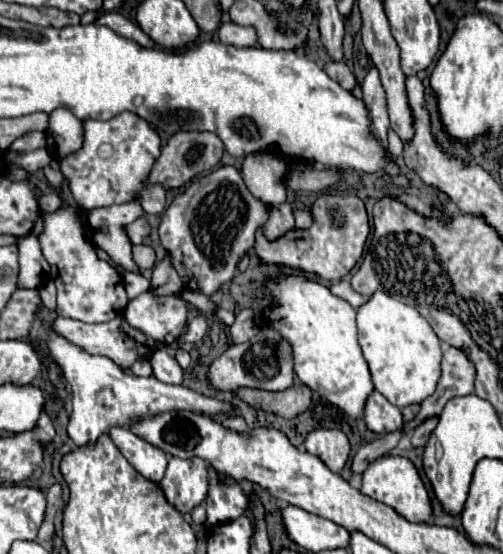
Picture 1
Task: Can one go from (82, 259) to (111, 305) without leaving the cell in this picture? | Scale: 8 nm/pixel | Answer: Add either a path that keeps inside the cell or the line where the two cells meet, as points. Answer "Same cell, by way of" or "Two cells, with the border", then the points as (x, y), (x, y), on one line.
Same cell, by way of (95, 284)

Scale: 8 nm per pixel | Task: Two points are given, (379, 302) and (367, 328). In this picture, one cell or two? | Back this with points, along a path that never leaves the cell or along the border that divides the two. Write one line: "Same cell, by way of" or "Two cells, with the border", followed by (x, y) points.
Same cell, by way of (372, 315)

